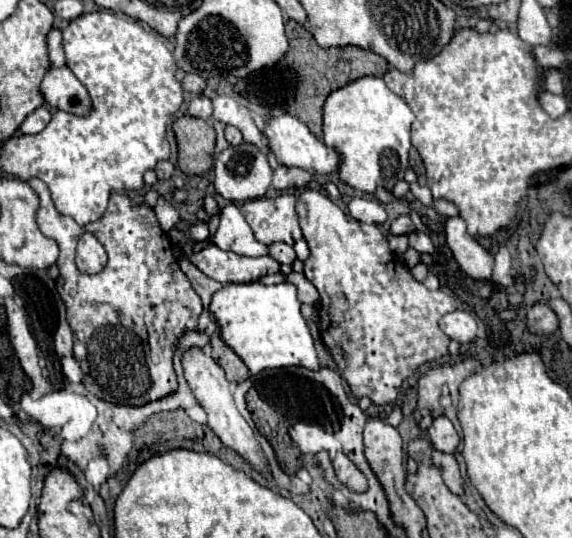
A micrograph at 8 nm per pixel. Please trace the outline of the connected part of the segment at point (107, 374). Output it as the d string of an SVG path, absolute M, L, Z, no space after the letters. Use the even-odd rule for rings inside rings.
M29 179L27 183L39 197L37 225L41 233L55 239L59 245L59 259L55 263L59 267L57 291L67 307L67 321L75 335L73 357L81 365L85 389L101 401L133 407L141 407L151 401L159 401L167 395L173 395L177 391L173 347L179 343L179 337L183 333L197 329L197 319L203 313L203 303L201 297L193 291L185 273L179 269L179 263L173 257L173 243L161 229L153 209L147 209L145 205L133 207L127 195L114 192L109 197L109 207L105 215L99 221L81 227L71 217L57 213L49 197L49 189L41 179ZM83 231L91 231L109 255L107 267L97 275L83 275L75 267L75 247Z

